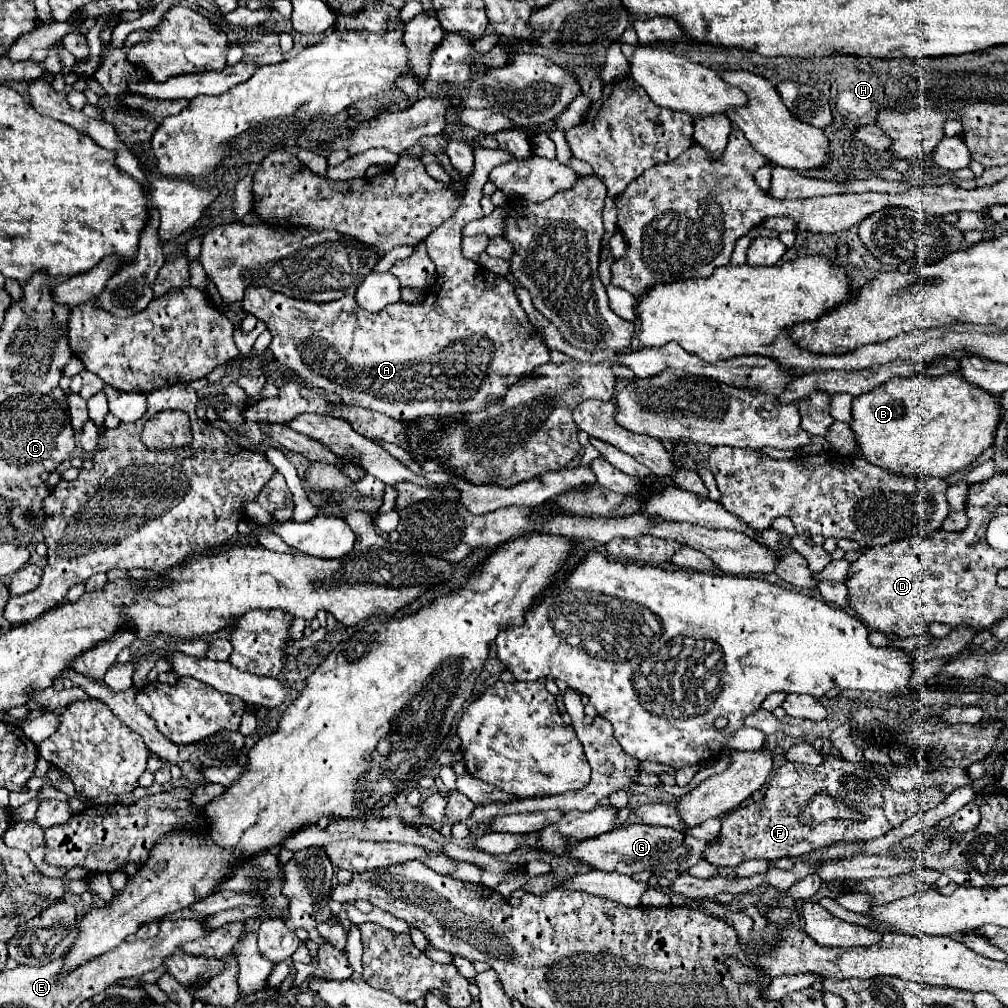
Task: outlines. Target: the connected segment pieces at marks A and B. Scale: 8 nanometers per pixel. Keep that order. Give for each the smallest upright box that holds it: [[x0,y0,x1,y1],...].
[[242,147,550,419],[850,373,1002,479]]

